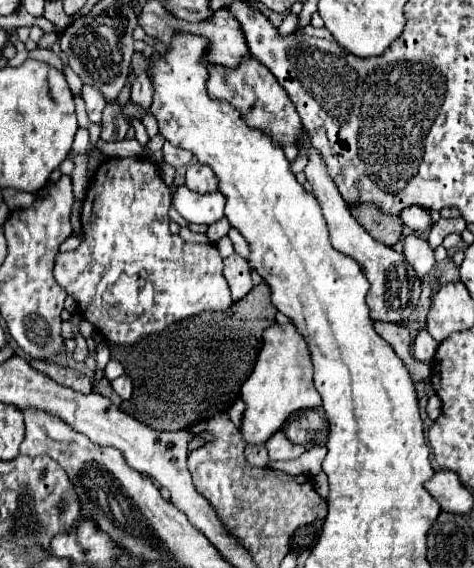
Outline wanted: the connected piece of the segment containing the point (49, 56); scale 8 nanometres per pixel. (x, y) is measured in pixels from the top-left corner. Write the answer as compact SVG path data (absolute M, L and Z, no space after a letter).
M34 49L34 51L30 51L30 57L32 59L36 59L36 61L44 61L44 63L48 63L50 67L56 67L58 71L64 71L64 63L60 61L60 57L54 53L54 51L50 51L50 49Z

